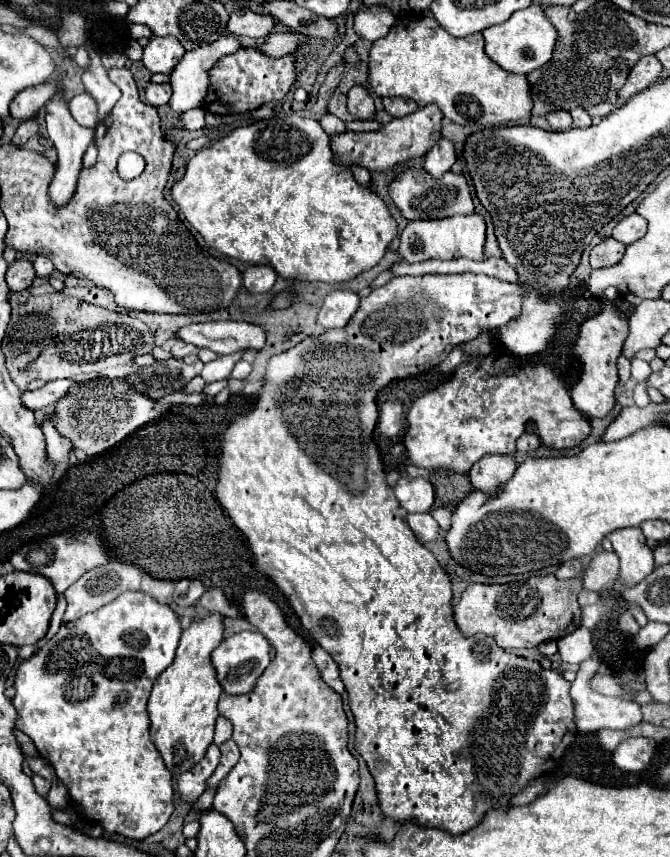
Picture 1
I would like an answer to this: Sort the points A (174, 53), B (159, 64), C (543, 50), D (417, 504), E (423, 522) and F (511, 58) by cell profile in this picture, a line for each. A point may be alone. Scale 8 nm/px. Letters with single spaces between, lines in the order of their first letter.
A B
C F
D
E

